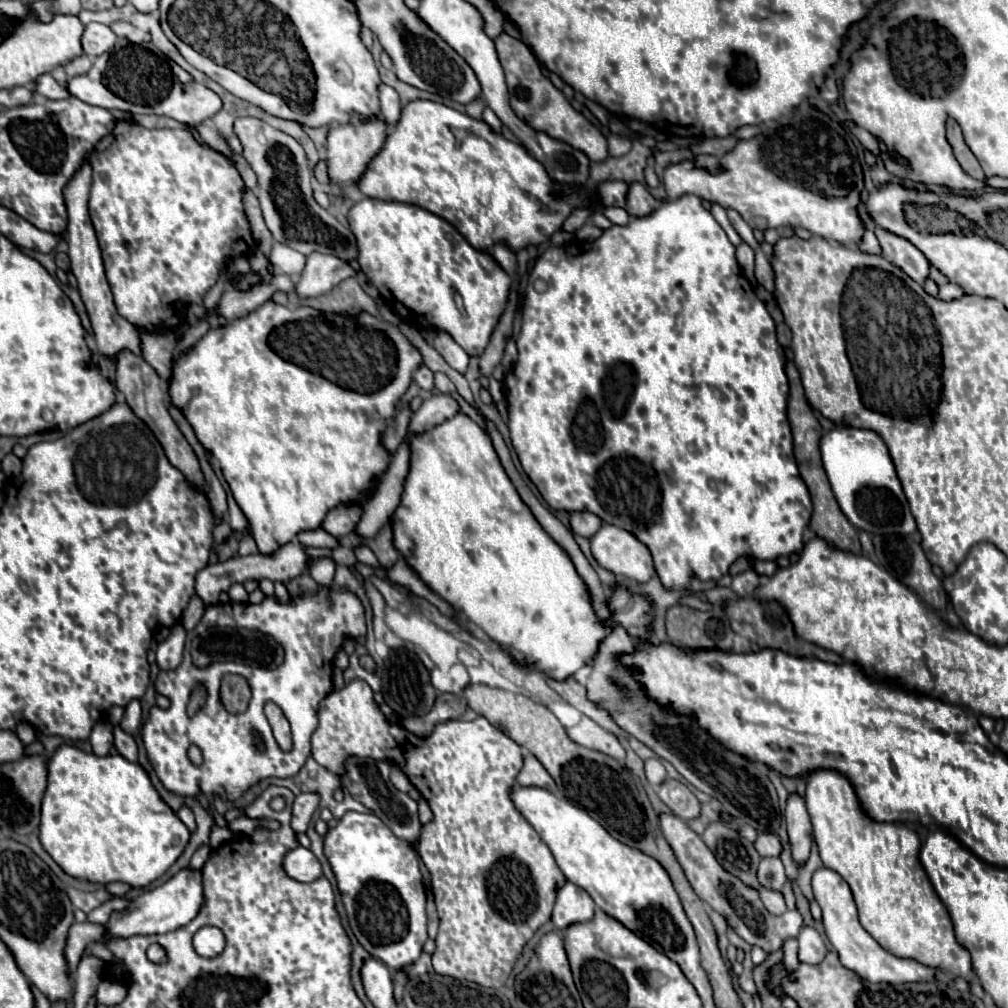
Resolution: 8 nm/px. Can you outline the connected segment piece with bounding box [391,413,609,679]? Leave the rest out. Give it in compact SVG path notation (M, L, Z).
M457 413L451 419L445 419L443 423L435 425L433 429L425 431L425 433L417 433L409 439L409 449L411 449L411 461L409 461L409 475L405 479L403 485L403 493L401 493L401 503L395 509L393 517L391 517L391 527L393 527L393 545L395 549L401 553L401 557L407 561L407 565L423 579L423 583L427 587L431 587L435 593L439 593L445 601L449 601L451 605L455 605L459 611L463 611L467 615L469 621L473 621L475 625L479 625L493 641L501 643L501 645L511 645L515 649L519 649L521 653L531 655L533 659L537 659L537 667L541 671L545 671L547 675L555 677L555 679L565 679L569 675L573 675L577 669L581 669L581 665L589 663L593 653L597 651L599 641L605 637L605 633L609 633L609 629L605 625L601 625L591 609L591 601L589 601L589 593L587 587L583 585L581 577L577 575L569 555L543 531L543 527L537 523L537 519L533 517L533 513L527 509L527 505L521 501L519 493L515 491L513 483L509 481L509 477L505 475L499 457L493 449L491 437L485 433L485 429L481 429L475 421L471 421L467 415Z

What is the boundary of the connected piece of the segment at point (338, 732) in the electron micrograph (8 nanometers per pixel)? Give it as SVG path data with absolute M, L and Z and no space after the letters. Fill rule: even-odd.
M355 679L343 689L329 693L319 703L319 725L311 735L311 753L319 765L335 775L343 773L343 761L349 755L389 759L397 763L409 781L421 791L435 815L431 823L423 825L419 835L419 853L431 873L439 913L437 947L431 955L433 969L439 975L459 981L473 981L483 987L501 989L513 971L515 961L521 957L525 943L551 919L557 891L565 885L565 875L557 867L549 847L509 801L509 789L515 785L515 777L523 767L523 751L511 737L483 717L477 717L475 721L441 723L429 737L415 737L417 745L411 745L409 741L397 743L397 737L409 735L387 721L373 703L371 687L365 681Z

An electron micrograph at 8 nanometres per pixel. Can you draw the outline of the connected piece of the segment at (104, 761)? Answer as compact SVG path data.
M73 745L57 747L47 759L47 789L41 803L39 839L43 849L67 875L91 883L123 881L133 887L145 887L177 861L189 837L189 829L159 799L147 773L137 763L129 763L121 755L97 757Z

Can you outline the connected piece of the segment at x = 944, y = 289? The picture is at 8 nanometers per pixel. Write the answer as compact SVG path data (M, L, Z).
M947 283L947 285L941 285L939 287L939 295L937 295L941 301L953 301L953 299L959 299L959 297L963 297L963 291L957 287L957 285L953 285L953 283Z

